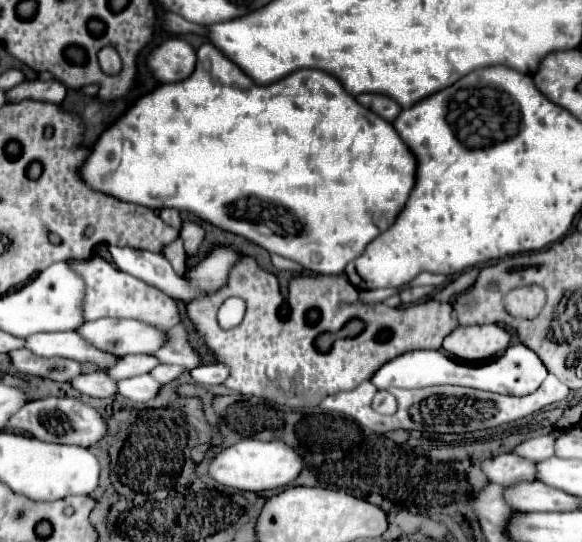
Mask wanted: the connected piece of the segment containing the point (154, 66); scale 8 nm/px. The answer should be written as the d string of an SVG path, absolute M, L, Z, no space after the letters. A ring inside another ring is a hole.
M170 38L150 50L146 66L158 82L180 82L194 72L196 52L186 40Z

